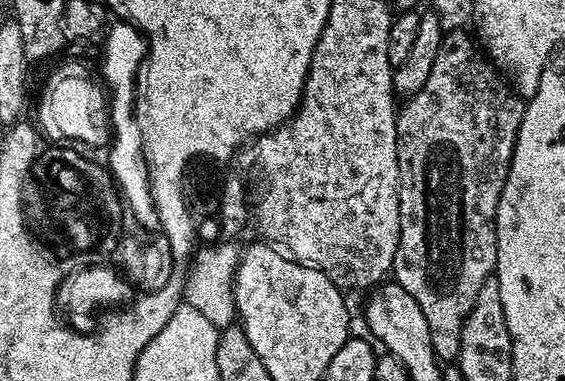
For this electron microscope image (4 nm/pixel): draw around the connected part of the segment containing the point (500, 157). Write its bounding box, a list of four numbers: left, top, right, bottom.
[392,30,524,362]

